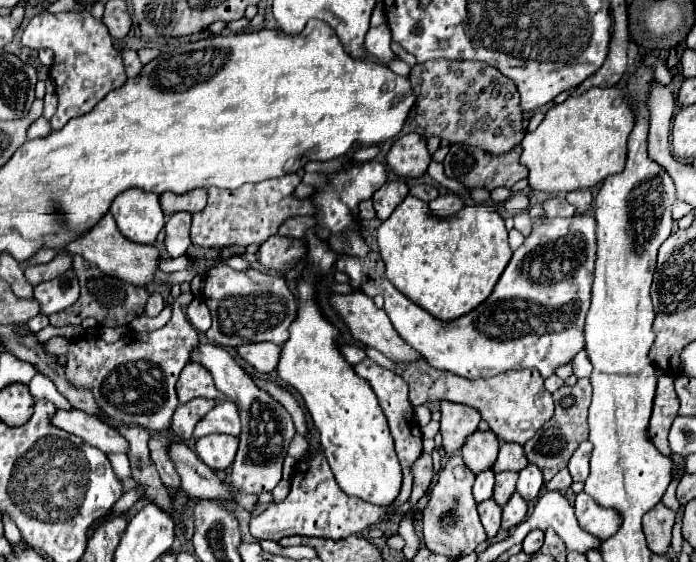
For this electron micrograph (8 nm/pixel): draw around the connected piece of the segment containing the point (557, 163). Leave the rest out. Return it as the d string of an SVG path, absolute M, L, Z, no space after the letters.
M620 87L590 89L582 95L572 95L560 105L552 105L536 131L528 131L522 139L520 163L528 167L530 187L548 193L568 193L574 189L594 187L608 175L620 173L626 163L626 141L634 129L634 111Z

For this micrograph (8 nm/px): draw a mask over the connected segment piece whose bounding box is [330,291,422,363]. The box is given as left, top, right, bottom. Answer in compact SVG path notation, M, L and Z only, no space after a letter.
M356 291L356 293L350 293L350 295L332 295L330 297L330 303L334 305L334 309L340 313L340 317L344 319L344 323L350 327L350 333L356 341L364 343L366 347L372 347L372 349L378 349L382 351L390 361L394 363L410 363L410 361L418 361L422 359L420 353L416 353L414 349L410 349L410 345L406 345L398 333L394 331L388 315L384 313L384 309L378 309L372 299L362 293L362 291Z

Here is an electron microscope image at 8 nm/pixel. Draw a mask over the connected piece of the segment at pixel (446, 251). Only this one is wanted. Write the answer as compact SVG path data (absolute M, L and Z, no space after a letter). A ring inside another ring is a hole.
M408 195L378 227L378 251L386 265L386 279L410 301L442 321L452 321L478 307L492 293L498 277L512 257L504 219L494 207L468 205L458 215L446 219L430 213L428 203L412 195Z

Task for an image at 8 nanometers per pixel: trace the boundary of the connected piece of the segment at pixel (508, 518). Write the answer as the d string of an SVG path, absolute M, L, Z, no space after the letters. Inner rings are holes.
M514 493L514 495L510 497L510 501L504 505L502 527L504 527L504 529L512 529L512 527L516 527L516 525L526 517L526 513L528 513L528 505L526 505L526 501L524 501L518 493Z

